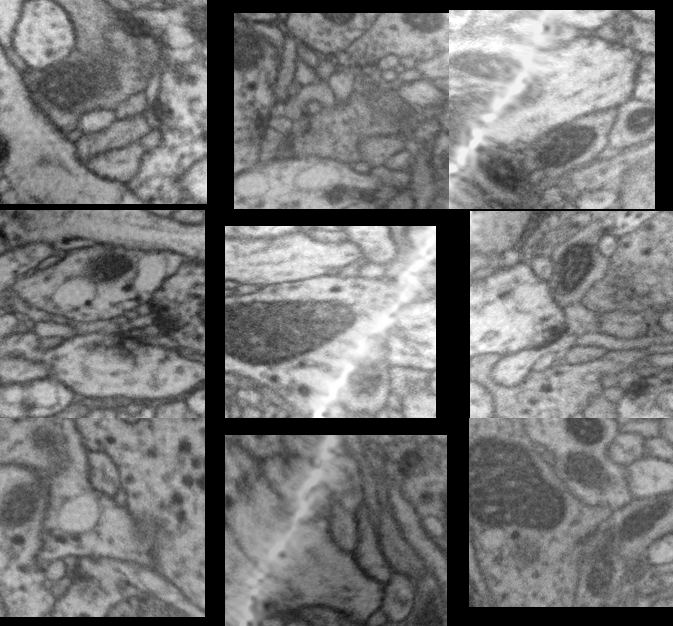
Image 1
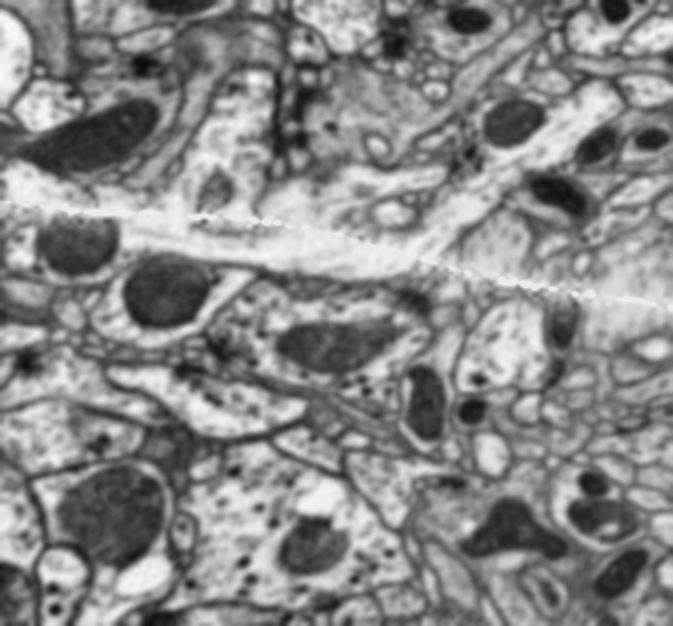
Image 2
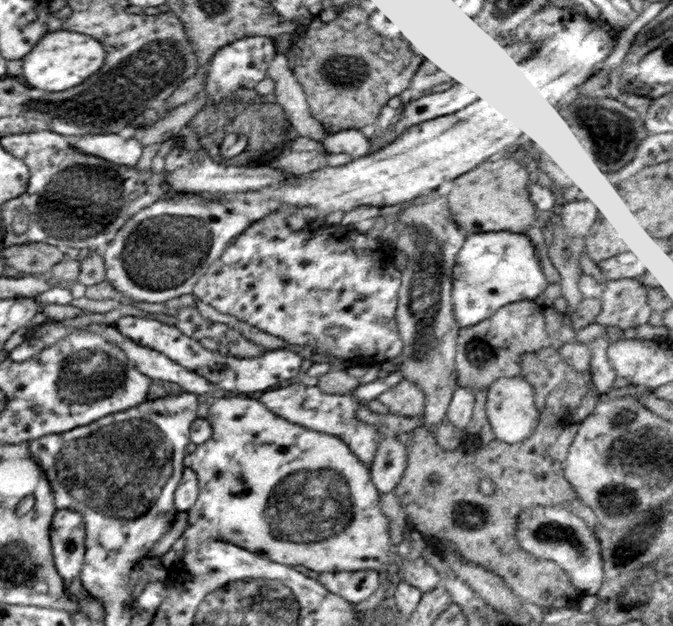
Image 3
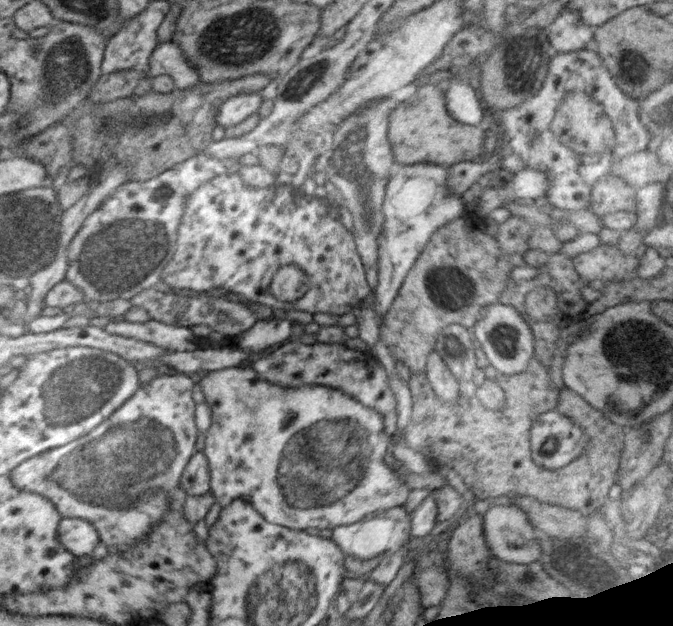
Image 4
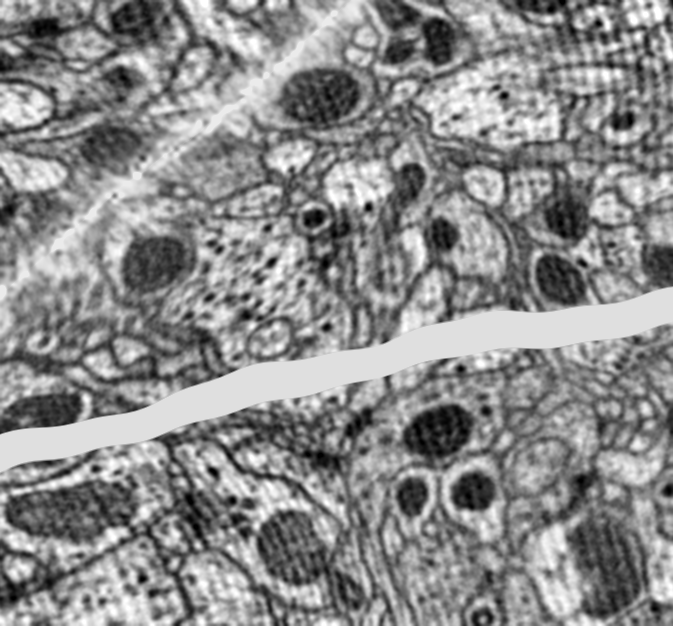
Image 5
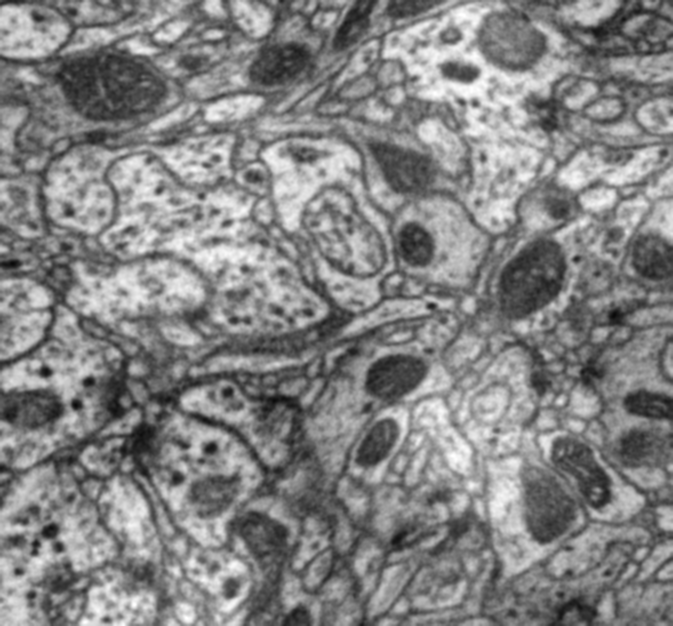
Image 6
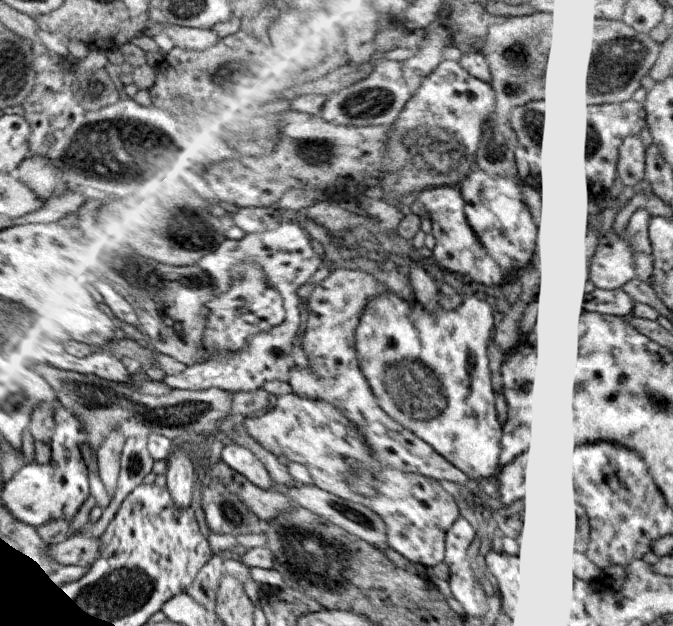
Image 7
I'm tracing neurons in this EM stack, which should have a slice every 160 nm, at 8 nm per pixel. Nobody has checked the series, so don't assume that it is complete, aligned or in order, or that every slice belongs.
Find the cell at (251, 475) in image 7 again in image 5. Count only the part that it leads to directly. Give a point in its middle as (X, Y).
(292, 157)

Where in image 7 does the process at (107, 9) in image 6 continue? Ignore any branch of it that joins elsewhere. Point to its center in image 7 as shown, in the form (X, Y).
(282, 605)

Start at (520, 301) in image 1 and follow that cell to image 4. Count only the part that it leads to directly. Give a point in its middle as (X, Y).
(417, 201)

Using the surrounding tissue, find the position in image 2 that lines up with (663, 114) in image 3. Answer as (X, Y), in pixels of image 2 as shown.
(632, 194)

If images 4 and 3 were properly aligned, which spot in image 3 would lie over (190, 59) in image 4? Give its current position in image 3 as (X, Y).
(296, 78)

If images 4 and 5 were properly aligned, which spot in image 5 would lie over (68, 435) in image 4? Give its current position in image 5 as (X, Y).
(25, 481)

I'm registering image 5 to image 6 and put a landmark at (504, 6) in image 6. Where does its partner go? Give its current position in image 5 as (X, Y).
(535, 45)

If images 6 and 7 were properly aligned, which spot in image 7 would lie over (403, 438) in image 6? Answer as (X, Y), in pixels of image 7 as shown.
(345, 99)

